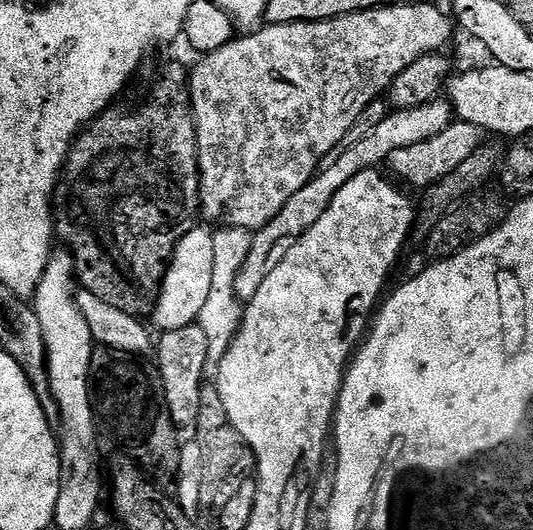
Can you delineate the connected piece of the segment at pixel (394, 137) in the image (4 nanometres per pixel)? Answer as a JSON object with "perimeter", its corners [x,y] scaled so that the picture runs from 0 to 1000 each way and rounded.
{"perimeter":[[[818,185],[790,200],[728,209],[722,230],[692,245],[685,260],[662,268],[662,275],[644,281],[640,298],[632,298],[632,306],[600,315],[589,336],[572,351],[565,351],[565,358],[557,358],[557,366],[550,366],[550,374],[542,374],[535,389],[527,389],[527,404],[520,404],[512,419],[505,419],[473,443],[471,470],[445,517],[443,566],[467,568],[475,562],[475,555],[482,555],[482,547],[490,547],[490,532],[497,532],[497,525],[512,517],[518,492],[525,489],[527,468],[522,468],[522,460],[537,462],[570,445],[587,426],[587,419],[595,419],[595,411],[610,404],[617,381],[625,381],[632,358],[640,358],[647,343],[659,343],[679,325],[709,319],[730,298],[730,291],[737,291],[737,283],[803,264],[824,253],[827,245],[835,245],[846,232],[850,232],[846,200],[831,185]]]}

